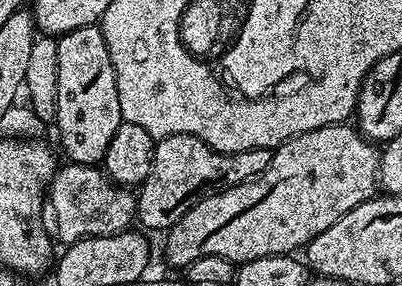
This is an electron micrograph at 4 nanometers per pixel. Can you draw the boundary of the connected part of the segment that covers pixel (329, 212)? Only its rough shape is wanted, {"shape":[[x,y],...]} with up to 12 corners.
{"shape":[[351,124],[275,147],[265,172],[200,197],[167,262],[298,251],[376,197]]}

